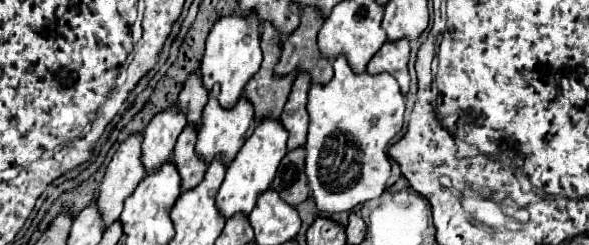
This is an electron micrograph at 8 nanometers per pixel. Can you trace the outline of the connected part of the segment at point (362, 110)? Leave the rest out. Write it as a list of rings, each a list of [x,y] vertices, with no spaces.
[[[345,54],[337,56],[333,62],[333,78],[327,84],[313,84],[309,90],[309,134],[305,142],[307,158],[305,158],[305,174],[309,180],[311,194],[321,212],[345,212],[353,210],[357,204],[379,198],[385,190],[387,178],[391,174],[391,158],[387,154],[391,142],[403,128],[405,114],[405,96],[397,84],[397,80],[389,74],[357,74]]]

